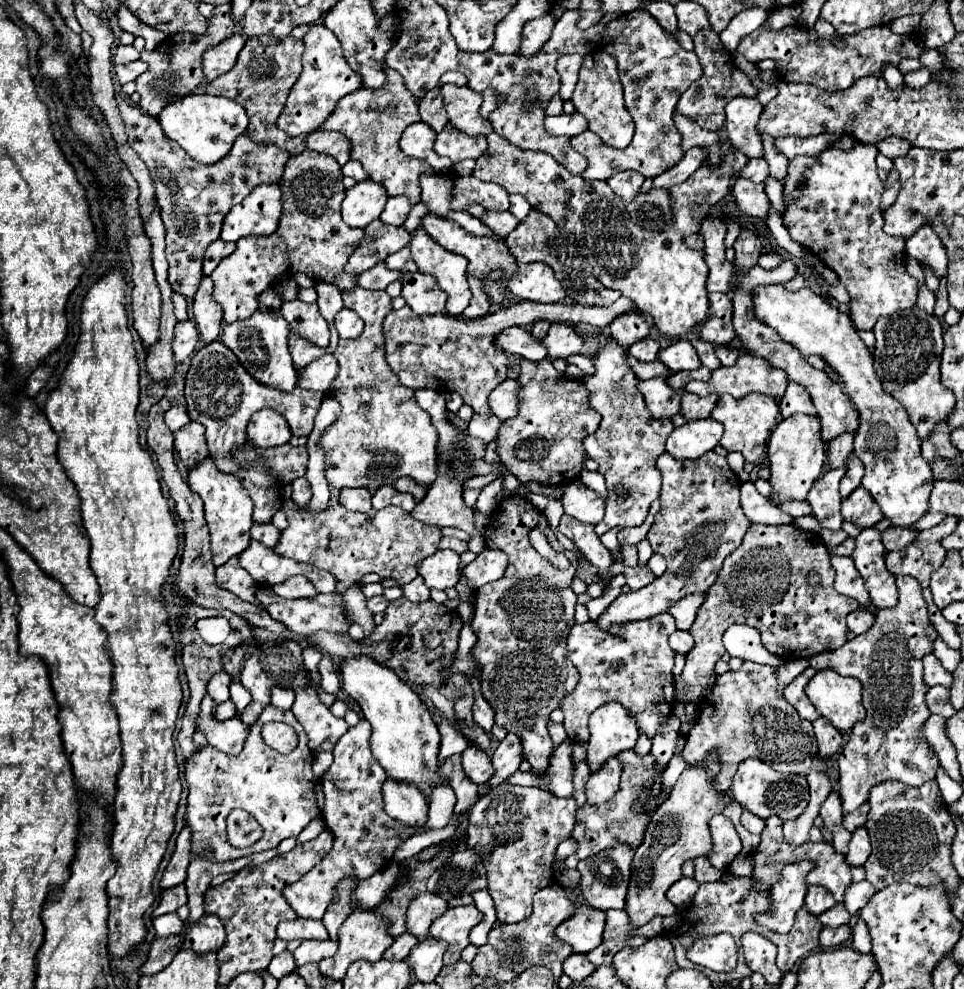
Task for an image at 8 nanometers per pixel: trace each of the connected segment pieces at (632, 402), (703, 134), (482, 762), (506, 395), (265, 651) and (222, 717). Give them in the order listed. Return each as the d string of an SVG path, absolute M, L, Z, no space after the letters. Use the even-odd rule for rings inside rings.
M611 337L607 341L605 347L599 349L597 359L595 359L595 375L593 377L585 377L583 383L591 393L591 405L601 413L603 421L599 425L599 429L583 439L583 447L585 453L595 459L599 463L599 473L605 477L607 481L607 507L605 507L605 517L601 523L595 525L595 533L601 537L605 531L617 527L617 529L625 529L625 527L637 527L645 521L649 505L659 497L659 489L661 489L661 475L655 467L657 455L661 455L661 451L665 451L665 441L669 437L669 433L673 431L673 421L671 419L653 419L649 409L645 407L645 399L641 399L641 393L637 391L637 377L633 375L631 367L625 363L627 359L627 349L621 347L619 343L615 343ZM623 485L629 489L629 495L625 499L621 499L615 493L615 487Z
M675 113L675 125L677 125L679 133L683 135L683 151L691 149L691 147L705 147L709 151L709 157L707 157L705 163L717 165L721 161L719 133L699 127L693 119L689 119L681 113Z
M469 745L467 751L463 753L463 769L465 769L467 777L473 779L473 783L479 783L479 785L487 783L495 773L491 757L485 751L481 751L473 745Z
M507 379L499 387L495 387L489 395L489 407L501 421L515 417L517 415L517 381Z
M283 641L281 645L263 645L261 649L257 649L245 663L245 669L241 673L241 683L251 691L253 695L253 703L249 703L245 707L245 711L239 715L239 719L251 727L257 717L261 715L261 711L271 704L271 689L275 685L279 687L287 687L287 689L297 689L297 687L305 687L307 685L307 671L303 667L303 659L301 659L301 645L295 641Z
M225 701L225 703L221 703L221 705L217 705L217 709L215 709L215 713L213 713L213 717L217 719L217 721L227 721L227 719L233 719L237 713L235 713L235 703L233 701Z

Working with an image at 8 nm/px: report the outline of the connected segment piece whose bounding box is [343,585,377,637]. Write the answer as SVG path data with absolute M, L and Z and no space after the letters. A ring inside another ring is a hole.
M353 585L349 591L343 593L343 605L345 605L345 613L351 621L357 621L363 627L365 637L369 637L375 631L375 621L373 621L373 613L367 609L367 599L361 593L359 585Z

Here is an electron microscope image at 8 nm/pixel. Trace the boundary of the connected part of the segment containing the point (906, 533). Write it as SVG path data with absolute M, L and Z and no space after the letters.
M889 527L885 531L881 531L881 543L885 545L887 551L891 549L903 549L909 545L909 541L913 541L917 535L917 531L911 529L901 529L901 527Z

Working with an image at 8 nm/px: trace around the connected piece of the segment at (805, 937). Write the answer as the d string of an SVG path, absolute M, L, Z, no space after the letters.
M801 909L795 917L795 925L787 935L781 933L769 933L765 931L765 937L775 943L777 947L777 967L783 973L789 973L795 969L795 965L807 957L811 951L819 947L819 931L821 923L815 915L811 915L807 909Z

